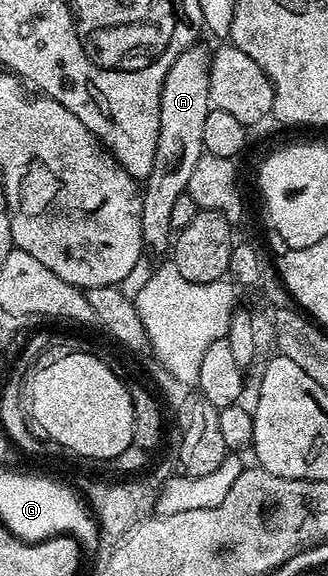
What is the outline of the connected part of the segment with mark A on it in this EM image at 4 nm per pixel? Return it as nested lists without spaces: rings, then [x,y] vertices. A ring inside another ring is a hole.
[[[196,43],[181,51],[177,59],[173,59],[173,67],[165,75],[165,83],[161,87],[161,115],[159,116],[159,134],[157,135],[157,155],[153,155],[153,171],[142,182],[141,196],[141,235],[143,244],[148,250],[163,253],[172,248],[173,230],[170,225],[170,216],[176,200],[182,193],[187,192],[189,179],[197,167],[197,159],[204,153],[203,140],[205,139],[205,115],[213,108],[209,95],[209,71],[211,70],[212,50],[206,49],[202,43]]]

